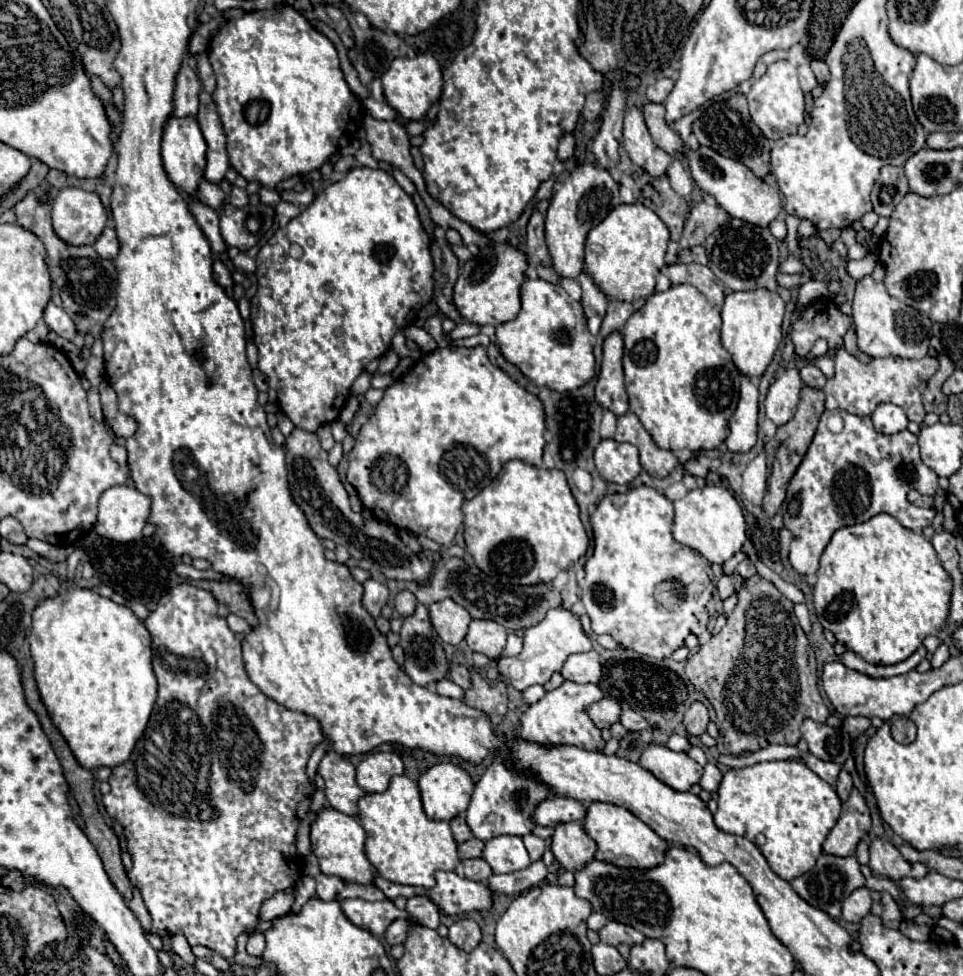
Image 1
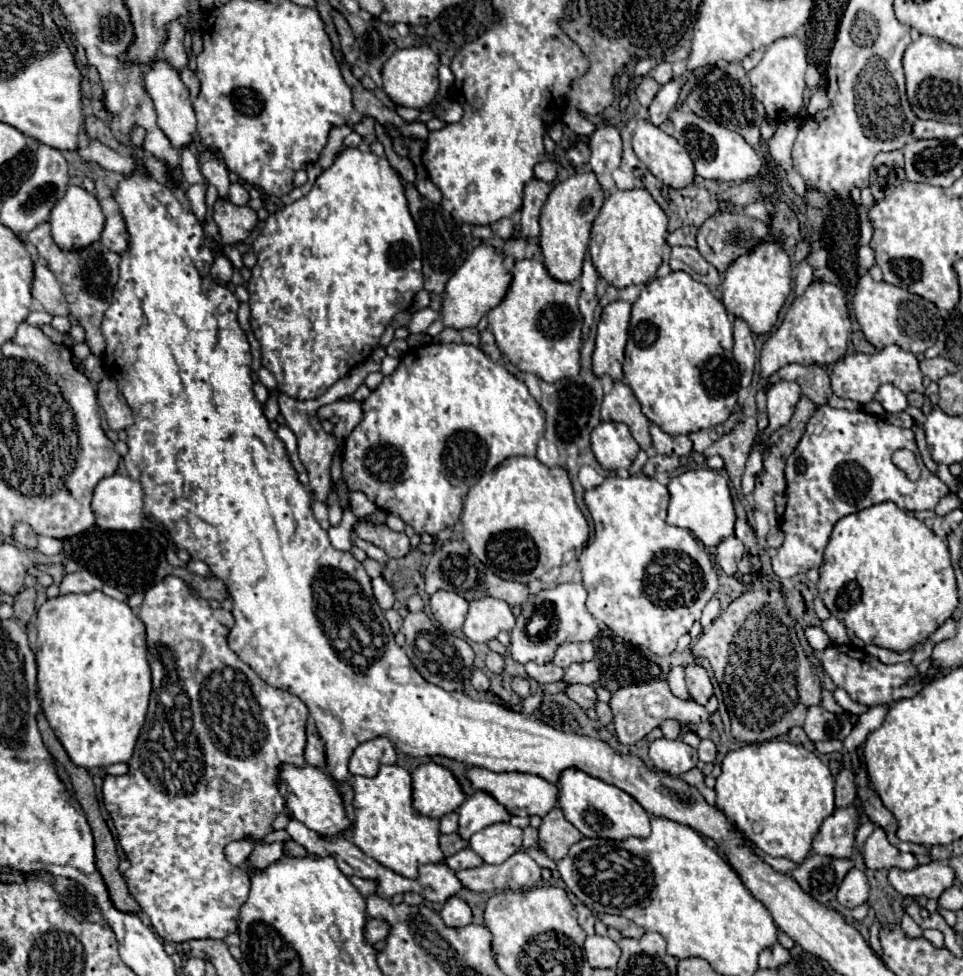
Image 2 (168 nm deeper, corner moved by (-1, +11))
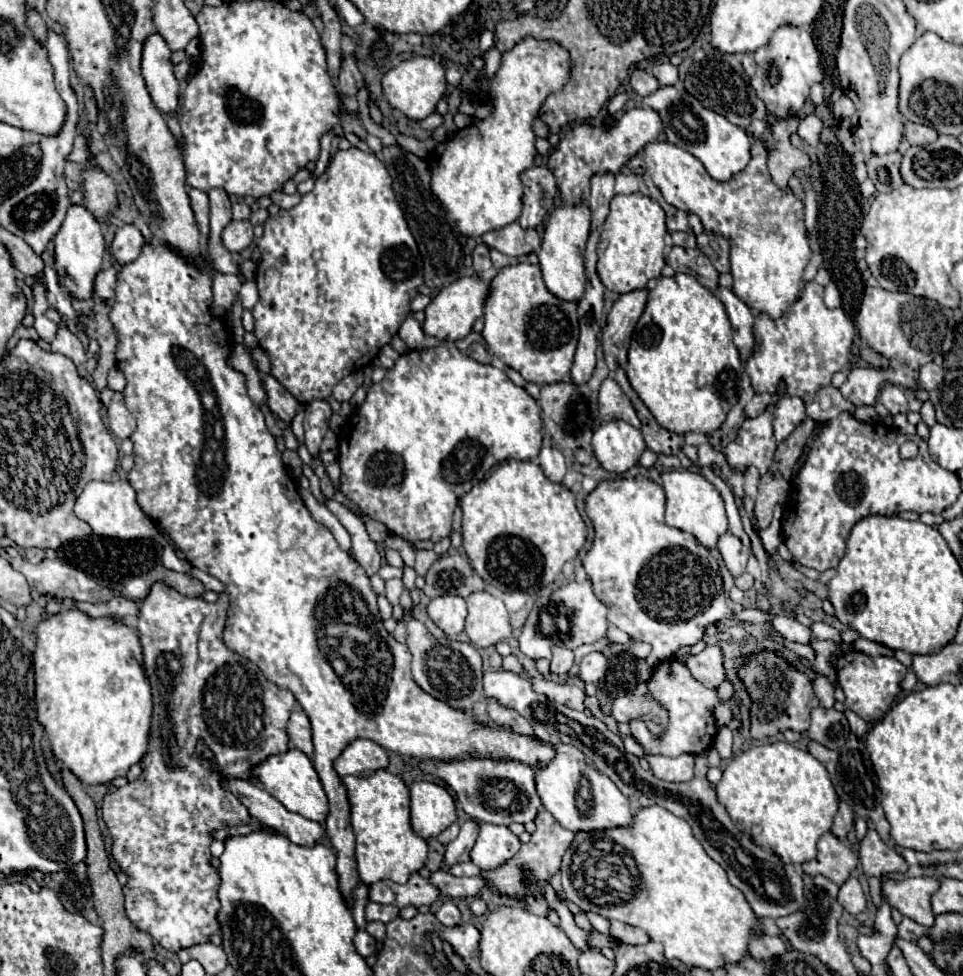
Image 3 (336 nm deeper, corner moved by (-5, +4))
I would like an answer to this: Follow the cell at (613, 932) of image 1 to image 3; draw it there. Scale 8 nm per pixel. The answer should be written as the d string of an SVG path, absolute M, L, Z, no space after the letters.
M614 919L610 921L610 937L614 941L628 943L628 945L644 945L650 941L650 937L640 927L634 927L622 921L614 921Z

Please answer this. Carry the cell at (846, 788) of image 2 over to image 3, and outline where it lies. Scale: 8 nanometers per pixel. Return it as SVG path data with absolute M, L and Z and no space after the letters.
M840 801L840 809L838 809L836 817L834 817L834 825L832 825L830 833L834 837L838 837L840 841L844 841L852 827L854 827L854 811L848 807L848 803Z

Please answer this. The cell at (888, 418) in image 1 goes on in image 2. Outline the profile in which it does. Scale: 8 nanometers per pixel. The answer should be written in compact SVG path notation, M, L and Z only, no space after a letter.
M884 384L884 386L876 392L874 400L880 402L886 412L894 412L894 414L896 414L896 412L904 412L904 410L908 408L906 394L900 392L898 388L890 386L890 384Z

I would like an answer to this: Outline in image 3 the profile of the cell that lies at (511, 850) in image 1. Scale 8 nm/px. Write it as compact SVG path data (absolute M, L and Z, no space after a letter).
M478 823L478 839L470 851L472 863L480 869L496 869L520 849L520 839L502 825Z

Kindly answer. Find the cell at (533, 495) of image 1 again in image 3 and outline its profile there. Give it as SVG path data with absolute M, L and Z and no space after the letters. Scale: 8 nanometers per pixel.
M504 461L494 473L472 487L460 501L462 505L462 537L464 551L472 569L490 587L506 591L540 591L550 585L562 571L564 563L574 559L586 541L586 525L576 509L574 495L560 483L552 483L534 461Z

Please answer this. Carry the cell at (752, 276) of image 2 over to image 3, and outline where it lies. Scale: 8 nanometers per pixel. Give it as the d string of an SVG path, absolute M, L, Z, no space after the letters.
M756 139L750 147L752 159L744 167L744 171L736 173L730 181L716 181L712 179L704 165L688 151L666 143L666 141L654 141L644 147L644 163L646 169L654 181L654 185L662 191L664 199L682 211L696 213L704 225L704 231L710 235L722 235L730 241L730 273L734 277L732 291L750 307L760 313L768 313L772 319L780 317L796 299L802 287L802 273L812 257L812 241L808 237L806 225L804 225L804 203L790 187L780 189L774 185L766 161L768 161L768 149L762 139Z

